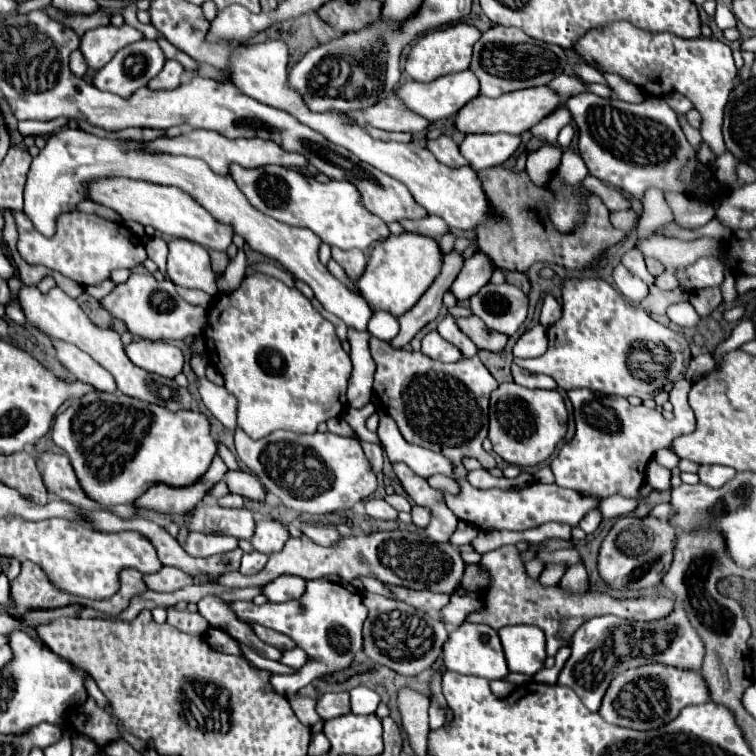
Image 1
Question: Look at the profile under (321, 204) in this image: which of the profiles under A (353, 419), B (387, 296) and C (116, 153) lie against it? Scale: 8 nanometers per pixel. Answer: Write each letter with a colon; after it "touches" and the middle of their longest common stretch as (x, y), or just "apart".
A: apart
B: touches (378, 240)
C: touches (268, 214)

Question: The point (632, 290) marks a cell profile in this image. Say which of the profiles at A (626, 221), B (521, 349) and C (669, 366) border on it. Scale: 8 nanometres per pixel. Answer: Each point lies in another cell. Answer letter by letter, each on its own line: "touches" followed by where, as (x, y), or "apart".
A: apart
B: apart
C: touches (624, 296)

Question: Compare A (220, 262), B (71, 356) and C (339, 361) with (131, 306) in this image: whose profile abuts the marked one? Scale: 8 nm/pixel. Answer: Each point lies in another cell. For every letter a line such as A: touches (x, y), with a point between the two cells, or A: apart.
A: apart
B: apart
C: touches (206, 322)

